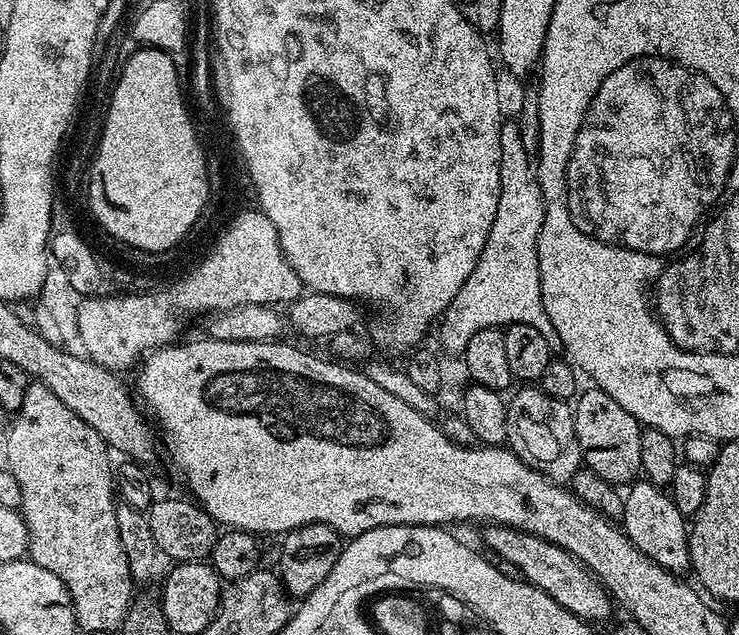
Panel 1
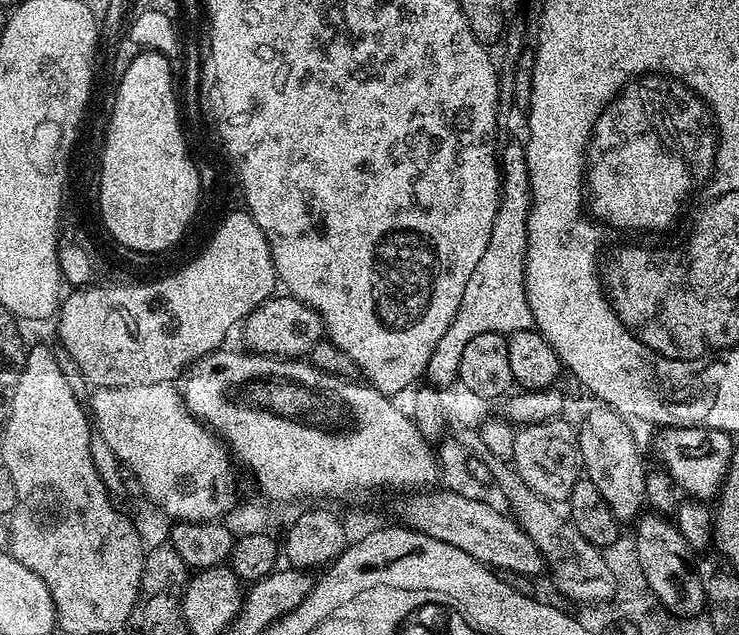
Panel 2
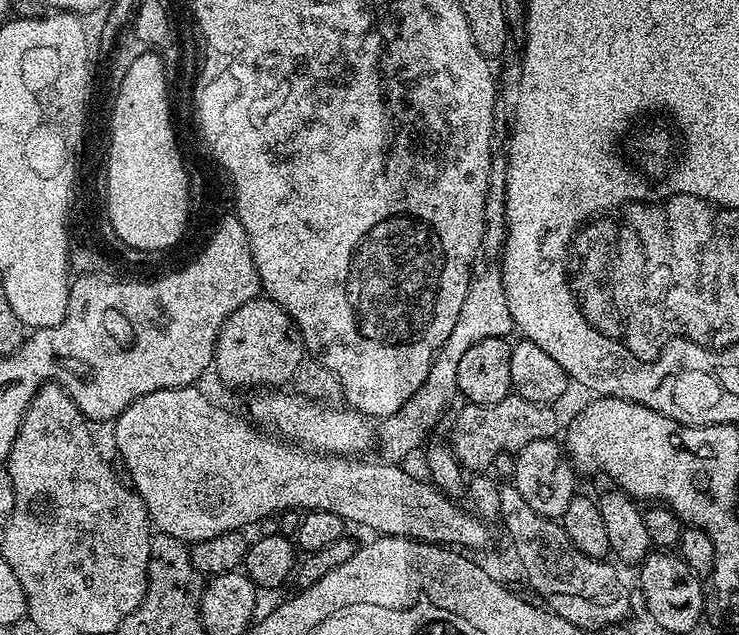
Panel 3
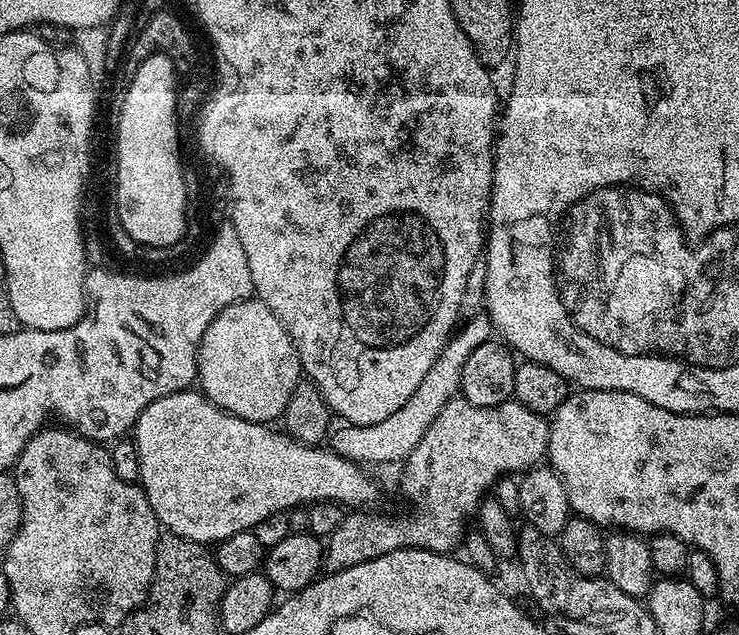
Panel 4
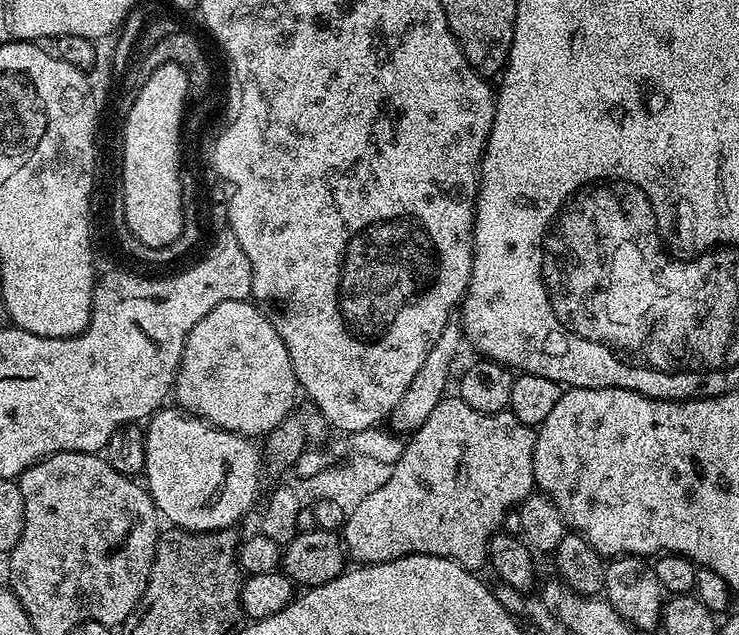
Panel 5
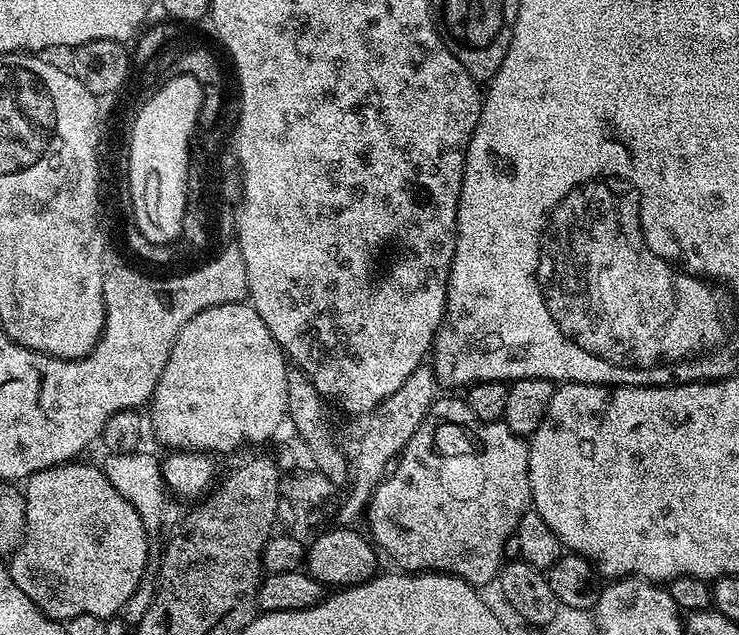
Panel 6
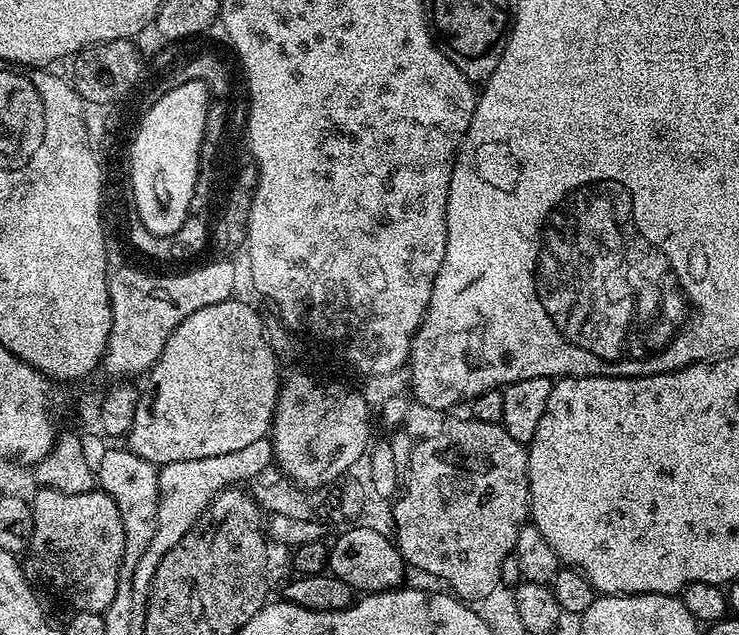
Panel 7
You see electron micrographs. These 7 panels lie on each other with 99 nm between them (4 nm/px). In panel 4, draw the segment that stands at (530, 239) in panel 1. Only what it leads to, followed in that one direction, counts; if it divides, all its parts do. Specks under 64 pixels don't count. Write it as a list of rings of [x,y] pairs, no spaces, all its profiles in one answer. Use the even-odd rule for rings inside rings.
[[[479,314],[472,320],[463,321],[453,331],[448,345],[438,354],[434,366],[430,366],[426,378],[422,378],[422,386],[418,386],[418,390],[414,390],[414,394],[410,394],[406,406],[394,410],[394,414],[390,414],[390,418],[382,418],[382,422],[374,422],[370,426],[361,424],[340,426],[344,428],[338,429],[336,433],[334,433],[335,431],[331,433],[331,436],[333,435],[332,441],[330,441],[332,451],[361,466],[396,463],[399,465],[407,460],[409,454],[414,450],[414,446],[418,446],[418,442],[422,442],[422,434],[426,434],[426,430],[430,430],[430,422],[434,422],[434,418],[438,418],[442,406],[446,406],[446,402],[457,399],[460,392],[462,366],[466,366],[470,354],[474,354],[474,350],[478,350],[478,346],[482,346],[482,342],[493,339],[493,336],[494,329],[487,315]]]

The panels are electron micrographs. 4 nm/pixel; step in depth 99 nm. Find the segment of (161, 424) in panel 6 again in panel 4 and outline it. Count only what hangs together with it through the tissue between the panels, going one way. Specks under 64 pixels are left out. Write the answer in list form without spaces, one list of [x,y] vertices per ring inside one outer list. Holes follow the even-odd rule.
[[[253,298],[226,306],[216,315],[214,322],[206,326],[196,355],[196,378],[199,391],[212,404],[217,404],[238,418],[268,424],[283,417],[286,402],[290,402],[290,394],[294,394],[296,385],[301,383],[302,369],[294,342],[290,334],[286,334],[282,322],[274,318],[270,306]]]

